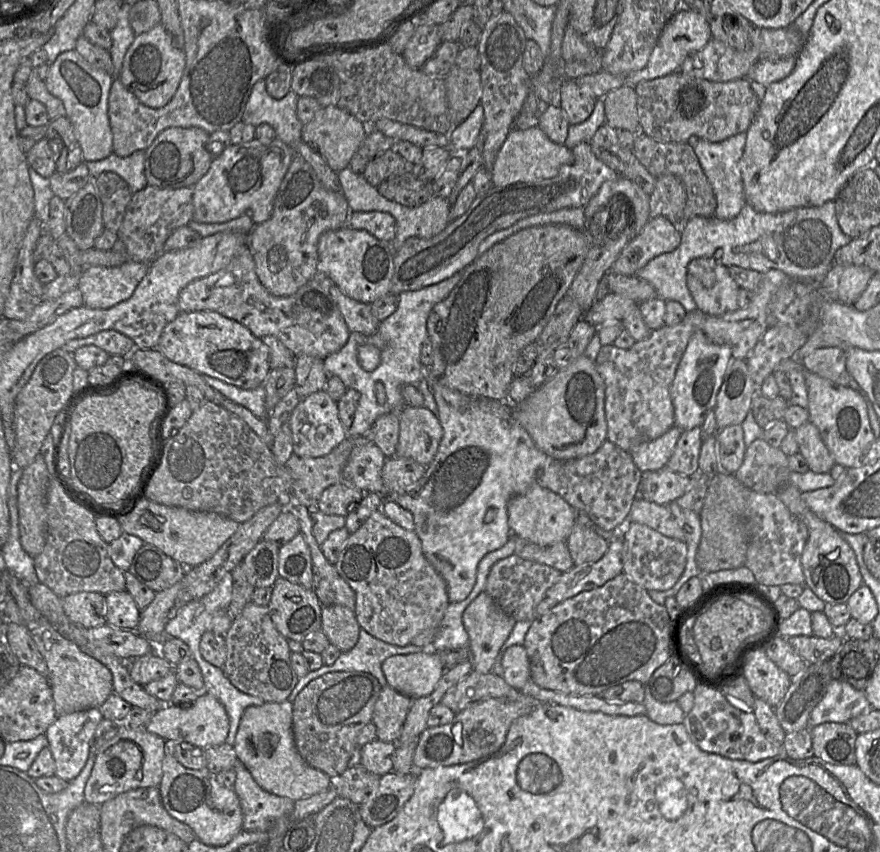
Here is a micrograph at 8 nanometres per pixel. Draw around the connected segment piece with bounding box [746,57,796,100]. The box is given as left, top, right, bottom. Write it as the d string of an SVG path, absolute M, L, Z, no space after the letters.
M787 57L783 59L777 59L777 60L762 60L756 63L754 66L752 66L746 78L751 81L751 87L754 90L757 97L760 100L762 100L766 91L765 86L780 81L786 78L787 76L789 76L794 70L795 65L796 65L796 57Z

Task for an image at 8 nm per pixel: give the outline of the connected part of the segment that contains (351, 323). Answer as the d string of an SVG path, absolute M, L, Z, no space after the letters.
M336 286L331 289L331 294L351 333L371 335L377 331L381 321L372 314L371 304L348 297Z

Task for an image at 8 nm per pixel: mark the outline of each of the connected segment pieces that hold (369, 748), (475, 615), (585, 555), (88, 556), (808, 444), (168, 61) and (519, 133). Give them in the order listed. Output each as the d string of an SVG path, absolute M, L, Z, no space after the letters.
M373 740L358 747L355 762L373 774L382 776L393 770L393 754L396 742Z
M482 591L467 606L463 612L462 621L469 636L468 648L473 671L481 674L491 673L499 650L507 640L516 621L505 613L485 591Z
M580 524L573 525L566 542L576 566L598 561L609 546L609 542L596 531Z
M50 474L46 493L47 535L43 551L33 558L38 581L64 598L79 592L107 595L126 591L125 574L108 555L108 544L97 531L93 512L76 503L65 486Z
M808 421L794 431L798 452L807 461L809 470L815 473L829 472L835 461L823 443L816 426Z
M158 24L135 37L125 54L118 78L144 105L150 108L161 108L176 93L185 65L186 56L183 49L176 46L167 30Z
M539 126L525 130L513 128L497 154L490 175L494 186L533 182L555 177L563 166L573 160L571 149L552 142Z

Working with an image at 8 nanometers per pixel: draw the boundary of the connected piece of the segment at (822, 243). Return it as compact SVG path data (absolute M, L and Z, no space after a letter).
M834 201L826 202L821 206L800 207L778 213L758 212L746 203L741 212L731 220L720 220L715 216L696 216L684 223L674 225L682 233L680 245L672 252L653 258L635 275L647 281L655 289L658 297L665 301L673 300L681 303L687 312L697 309L687 287L687 267L693 259L713 258L727 267L739 266L756 270L761 274L771 269L779 269L789 277L819 284L834 266L834 256L837 250L853 240L839 226Z

